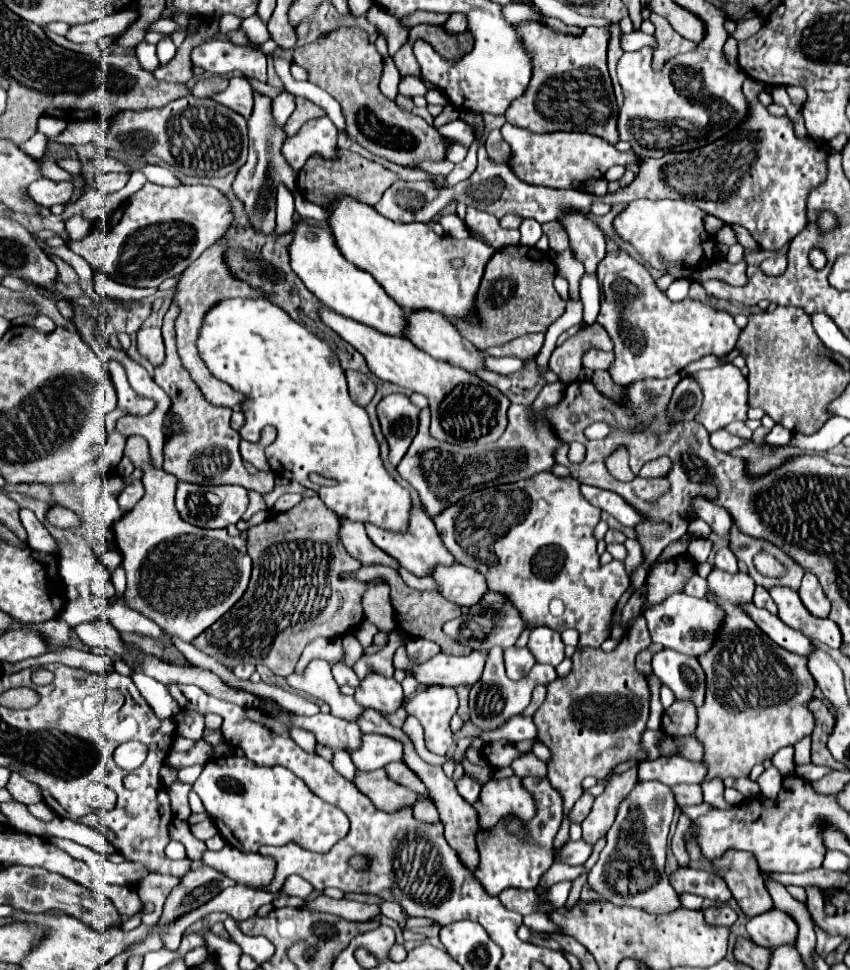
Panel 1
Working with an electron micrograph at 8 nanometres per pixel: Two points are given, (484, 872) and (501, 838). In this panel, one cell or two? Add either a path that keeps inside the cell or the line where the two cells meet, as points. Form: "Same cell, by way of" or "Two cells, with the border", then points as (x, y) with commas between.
Same cell, by way of (488, 852)

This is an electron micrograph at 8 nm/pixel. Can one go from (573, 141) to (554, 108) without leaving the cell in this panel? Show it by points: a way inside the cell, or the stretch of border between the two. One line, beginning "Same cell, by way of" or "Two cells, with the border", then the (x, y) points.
Two cells, with the border (507, 121), (510, 124), (525, 128), (536, 134), (557, 131), (585, 132), (599, 136), (606, 140), (606, 142), (614, 145)

